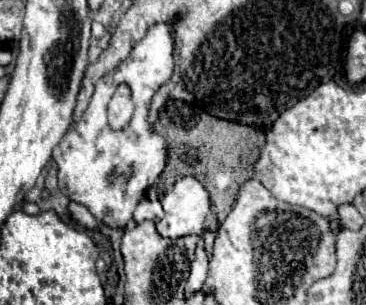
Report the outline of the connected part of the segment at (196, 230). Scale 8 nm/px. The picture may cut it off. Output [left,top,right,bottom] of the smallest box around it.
[156,176,210,238]

